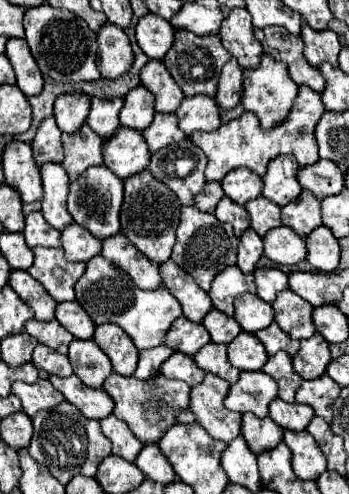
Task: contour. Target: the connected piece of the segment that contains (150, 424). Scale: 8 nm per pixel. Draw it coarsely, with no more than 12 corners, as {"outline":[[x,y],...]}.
{"outline":[[112,372],[104,390],[114,416],[142,444],[158,442],[190,386]]}

